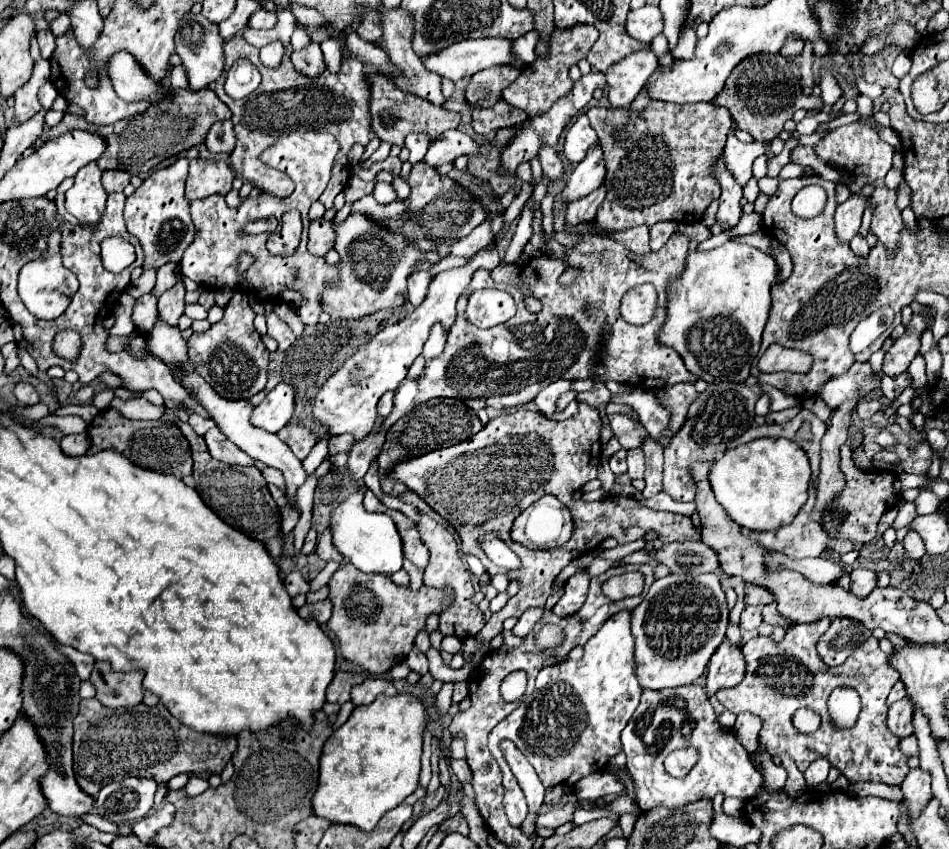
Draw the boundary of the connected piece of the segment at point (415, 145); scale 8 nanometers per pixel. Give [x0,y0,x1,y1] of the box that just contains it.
[406,133,430,165]

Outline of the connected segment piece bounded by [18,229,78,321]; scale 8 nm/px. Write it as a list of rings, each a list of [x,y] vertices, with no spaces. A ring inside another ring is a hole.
[[[60,229],[52,231],[48,237],[48,247],[44,251],[42,257],[34,259],[32,263],[24,265],[18,277],[18,295],[24,301],[24,305],[28,307],[28,311],[32,315],[36,315],[38,319],[44,321],[52,321],[58,315],[62,315],[66,311],[66,307],[70,305],[74,293],[78,291],[78,279],[72,271],[64,269],[62,265],[62,255],[60,255]]]

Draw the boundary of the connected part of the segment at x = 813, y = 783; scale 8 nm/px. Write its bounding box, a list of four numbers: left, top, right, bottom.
[804,759,830,789]

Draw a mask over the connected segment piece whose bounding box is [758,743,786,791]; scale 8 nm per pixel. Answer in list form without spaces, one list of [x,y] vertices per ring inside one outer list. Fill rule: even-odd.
[[[762,743],[758,747],[758,753],[762,755],[762,767],[764,767],[762,775],[764,775],[766,789],[768,791],[782,791],[784,783],[786,783],[786,769],[772,763],[772,757],[768,755],[768,749]]]

